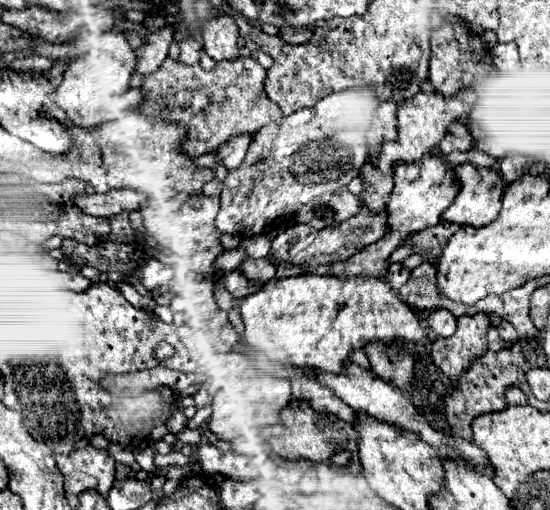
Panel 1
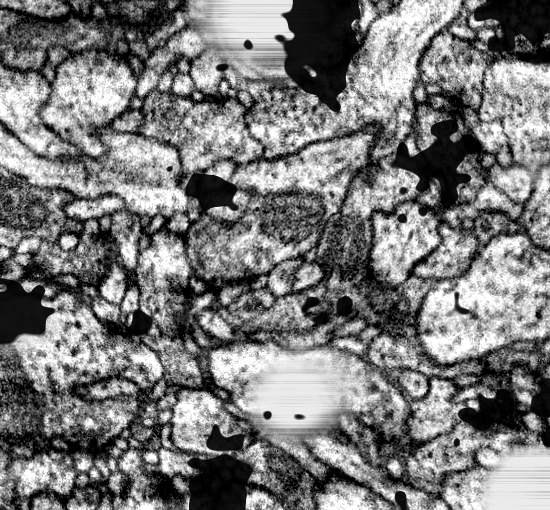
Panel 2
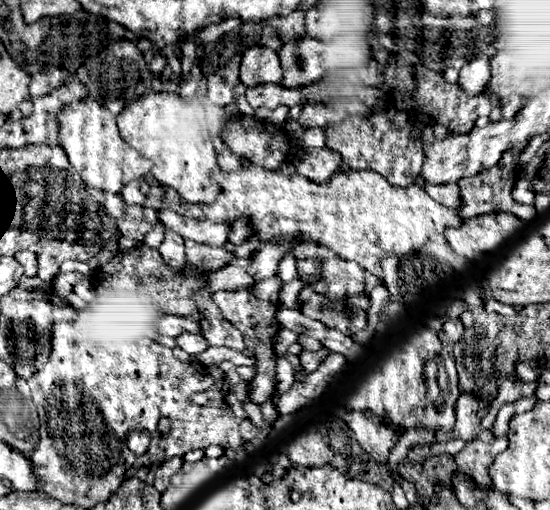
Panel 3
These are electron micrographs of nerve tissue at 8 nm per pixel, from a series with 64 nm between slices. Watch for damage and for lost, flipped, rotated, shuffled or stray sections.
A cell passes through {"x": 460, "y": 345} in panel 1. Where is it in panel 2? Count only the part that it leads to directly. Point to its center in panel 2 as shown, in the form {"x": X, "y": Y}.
{"x": 432, "y": 418}

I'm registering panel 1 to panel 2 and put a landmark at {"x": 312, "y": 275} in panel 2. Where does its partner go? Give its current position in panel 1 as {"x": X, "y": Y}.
{"x": 349, "y": 211}

